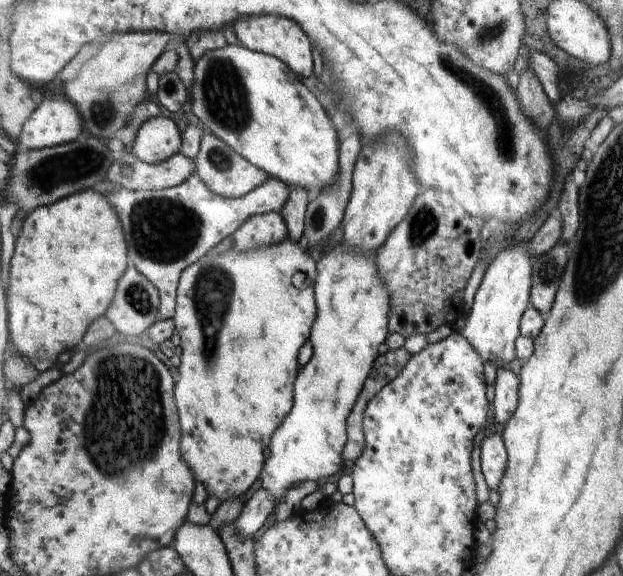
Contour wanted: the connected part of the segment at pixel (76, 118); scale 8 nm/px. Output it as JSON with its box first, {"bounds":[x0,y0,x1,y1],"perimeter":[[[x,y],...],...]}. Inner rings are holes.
{"bounds":[16,96,83,150],"perimeter":[[[64,96],[44,99],[24,122],[16,143],[23,145],[26,150],[49,148],[60,143],[67,144],[74,141],[78,135],[82,135],[80,131],[83,121],[80,121],[80,116],[76,113],[74,104]]]}

